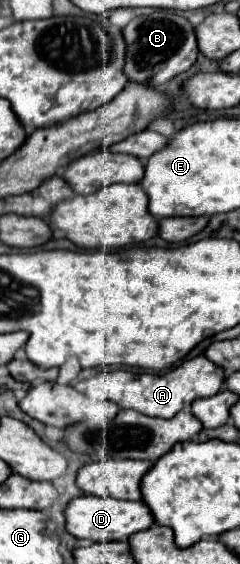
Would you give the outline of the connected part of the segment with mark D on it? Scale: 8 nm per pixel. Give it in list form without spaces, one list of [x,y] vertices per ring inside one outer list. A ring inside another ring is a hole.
[[[80,496],[72,500],[64,512],[66,528],[76,538],[90,538],[94,542],[110,542],[110,540],[128,540],[132,534],[148,530],[154,524],[154,514],[144,502],[130,500],[114,500],[102,496]]]

